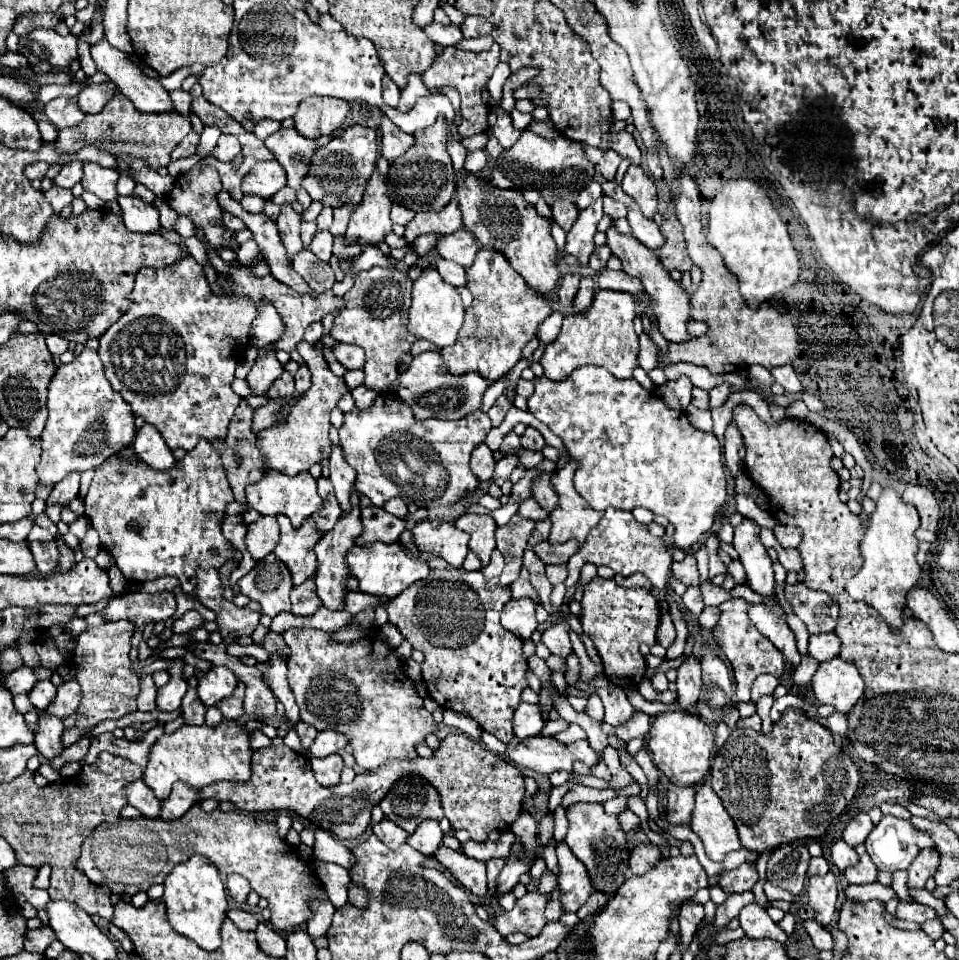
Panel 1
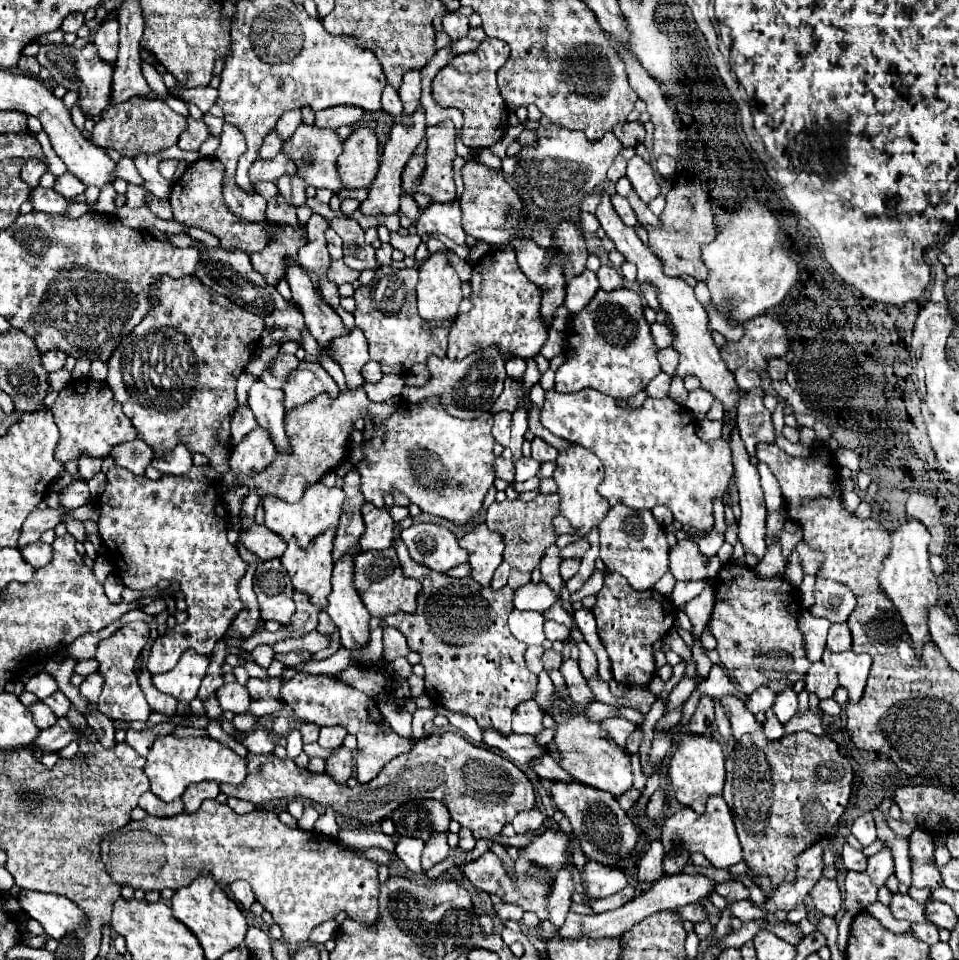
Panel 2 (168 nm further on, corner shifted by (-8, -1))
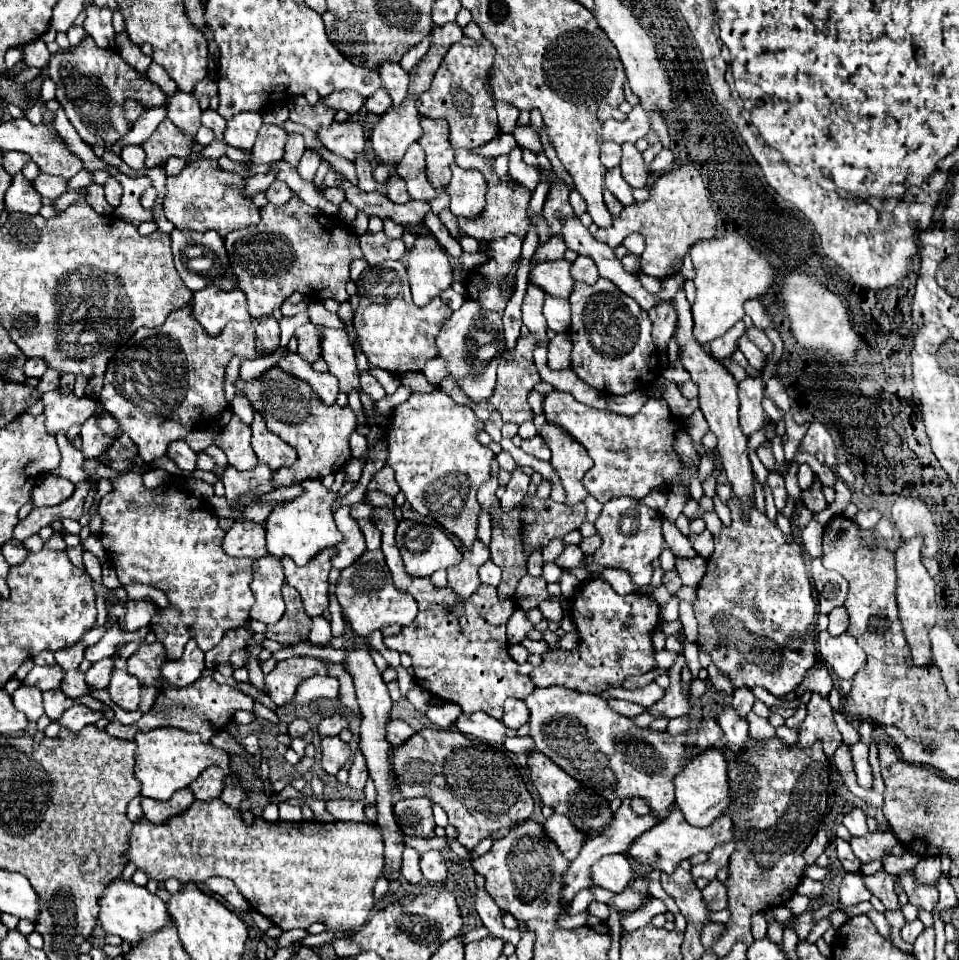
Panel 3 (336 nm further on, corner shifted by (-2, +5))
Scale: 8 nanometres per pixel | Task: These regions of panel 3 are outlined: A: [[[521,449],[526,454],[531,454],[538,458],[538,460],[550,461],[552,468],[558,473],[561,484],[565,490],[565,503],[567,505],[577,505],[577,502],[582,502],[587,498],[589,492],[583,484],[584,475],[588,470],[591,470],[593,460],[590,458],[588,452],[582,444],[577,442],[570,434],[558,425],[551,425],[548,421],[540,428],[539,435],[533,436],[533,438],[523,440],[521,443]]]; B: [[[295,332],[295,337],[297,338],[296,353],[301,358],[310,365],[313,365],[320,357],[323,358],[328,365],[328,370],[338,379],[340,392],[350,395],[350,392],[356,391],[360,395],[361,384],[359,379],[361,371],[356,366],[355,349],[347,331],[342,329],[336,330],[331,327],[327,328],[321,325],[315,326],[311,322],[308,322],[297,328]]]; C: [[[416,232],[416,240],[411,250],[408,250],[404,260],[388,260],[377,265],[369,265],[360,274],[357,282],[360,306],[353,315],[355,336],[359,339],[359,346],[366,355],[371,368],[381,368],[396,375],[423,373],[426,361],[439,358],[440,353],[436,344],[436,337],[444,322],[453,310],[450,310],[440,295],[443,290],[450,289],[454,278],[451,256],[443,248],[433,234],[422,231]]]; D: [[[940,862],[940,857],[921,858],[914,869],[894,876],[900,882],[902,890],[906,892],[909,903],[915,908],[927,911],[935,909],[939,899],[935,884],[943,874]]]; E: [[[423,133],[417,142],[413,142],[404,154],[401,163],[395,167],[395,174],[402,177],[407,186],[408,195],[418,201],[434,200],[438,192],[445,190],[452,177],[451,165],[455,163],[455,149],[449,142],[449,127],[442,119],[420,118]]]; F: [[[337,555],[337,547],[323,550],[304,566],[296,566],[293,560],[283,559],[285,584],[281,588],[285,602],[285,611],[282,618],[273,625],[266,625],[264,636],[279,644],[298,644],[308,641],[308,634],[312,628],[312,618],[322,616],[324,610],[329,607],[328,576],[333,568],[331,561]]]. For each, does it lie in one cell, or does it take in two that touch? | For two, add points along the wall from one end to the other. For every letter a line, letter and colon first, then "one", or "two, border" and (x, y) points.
A: two, border (538, 435), (543, 439), (550, 451), (550, 460)
B: two, border (317, 326), (320, 334), (321, 356)
C: two, border (404, 260), (412, 300), (417, 305), (422, 306), (434, 297), (438, 297)
D: two, border (914, 869), (915, 879), (920, 884), (934, 885)
E: two, border (418, 141), (417, 143), (424, 152), (425, 176), (429, 183), (438, 191)
F: two, border (285, 583), (299, 593), (304, 611), (311, 618)

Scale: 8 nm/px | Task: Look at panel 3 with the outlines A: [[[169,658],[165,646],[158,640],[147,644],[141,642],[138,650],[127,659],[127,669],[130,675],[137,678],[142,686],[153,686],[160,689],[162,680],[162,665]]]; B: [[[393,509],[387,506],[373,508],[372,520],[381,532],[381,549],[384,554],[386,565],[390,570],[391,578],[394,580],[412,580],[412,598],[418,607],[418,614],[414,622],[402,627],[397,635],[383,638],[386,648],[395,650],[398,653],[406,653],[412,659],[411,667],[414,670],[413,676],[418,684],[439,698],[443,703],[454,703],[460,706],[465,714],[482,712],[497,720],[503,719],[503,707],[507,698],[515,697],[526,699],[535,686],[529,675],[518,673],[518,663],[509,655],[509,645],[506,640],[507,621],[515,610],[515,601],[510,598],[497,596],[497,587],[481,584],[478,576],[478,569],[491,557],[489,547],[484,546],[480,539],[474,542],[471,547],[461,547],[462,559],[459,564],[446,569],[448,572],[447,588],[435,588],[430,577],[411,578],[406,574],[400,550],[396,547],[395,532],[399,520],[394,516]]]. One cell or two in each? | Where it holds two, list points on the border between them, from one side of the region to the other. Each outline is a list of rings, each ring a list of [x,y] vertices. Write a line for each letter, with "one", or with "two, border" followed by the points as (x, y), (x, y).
A: one
B: two, border (481, 584), (465, 600), (461, 600), (447, 587)

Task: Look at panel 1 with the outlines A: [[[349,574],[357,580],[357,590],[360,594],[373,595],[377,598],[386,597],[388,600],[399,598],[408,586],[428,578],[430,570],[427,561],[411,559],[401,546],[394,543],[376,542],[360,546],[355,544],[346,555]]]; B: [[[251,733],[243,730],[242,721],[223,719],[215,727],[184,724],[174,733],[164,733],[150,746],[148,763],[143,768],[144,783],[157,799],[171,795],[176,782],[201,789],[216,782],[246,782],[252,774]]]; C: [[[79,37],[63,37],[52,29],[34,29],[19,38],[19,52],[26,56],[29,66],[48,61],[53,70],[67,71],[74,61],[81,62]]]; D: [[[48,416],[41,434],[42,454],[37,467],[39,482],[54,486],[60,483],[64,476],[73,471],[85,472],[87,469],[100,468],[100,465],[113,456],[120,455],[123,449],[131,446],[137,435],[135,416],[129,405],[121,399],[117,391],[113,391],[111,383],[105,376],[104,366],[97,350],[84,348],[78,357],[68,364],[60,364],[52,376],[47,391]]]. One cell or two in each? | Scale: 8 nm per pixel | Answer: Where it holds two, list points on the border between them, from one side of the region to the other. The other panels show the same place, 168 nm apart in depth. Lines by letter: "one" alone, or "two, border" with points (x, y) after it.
A: one
B: one
C: one
D: one

